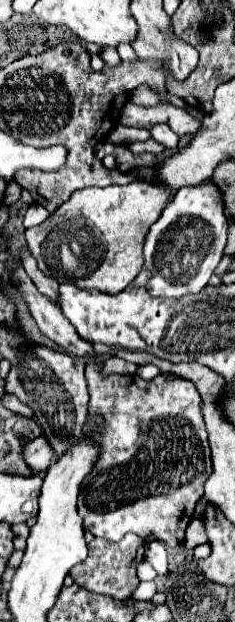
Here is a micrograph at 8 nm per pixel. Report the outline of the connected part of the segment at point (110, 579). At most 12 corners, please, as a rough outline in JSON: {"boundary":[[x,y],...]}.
{"boundary":[[94,539],[75,583],[125,600],[140,585],[144,539]]}

